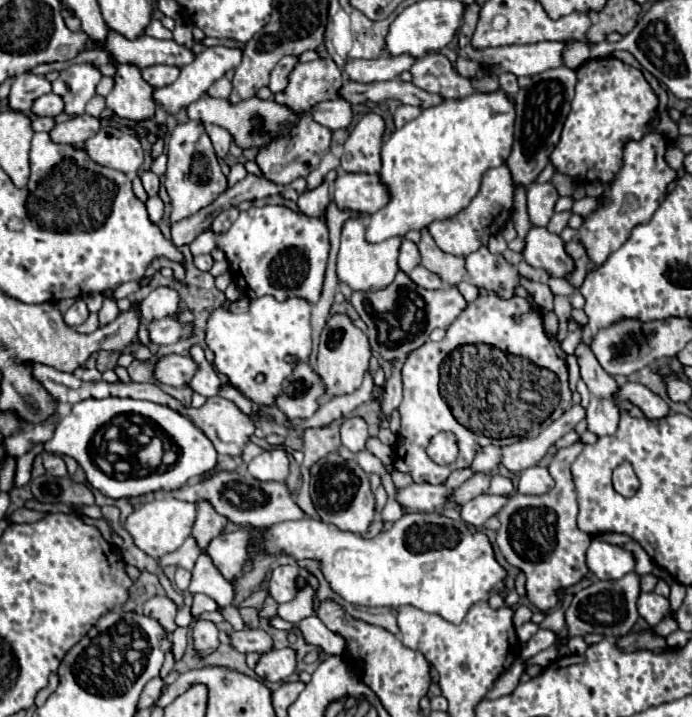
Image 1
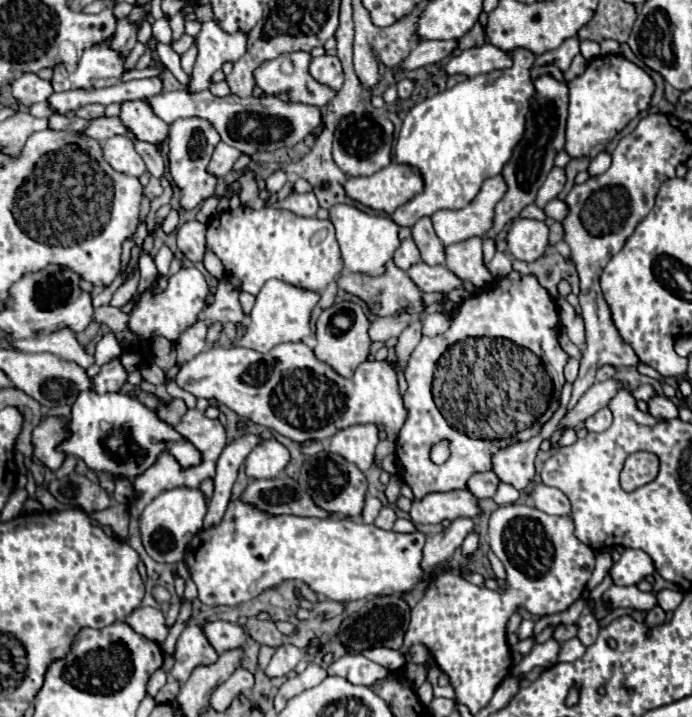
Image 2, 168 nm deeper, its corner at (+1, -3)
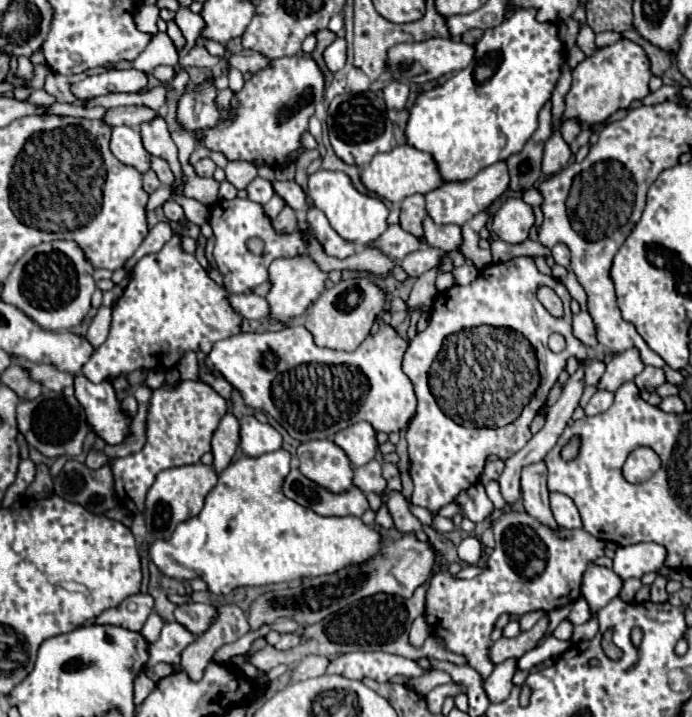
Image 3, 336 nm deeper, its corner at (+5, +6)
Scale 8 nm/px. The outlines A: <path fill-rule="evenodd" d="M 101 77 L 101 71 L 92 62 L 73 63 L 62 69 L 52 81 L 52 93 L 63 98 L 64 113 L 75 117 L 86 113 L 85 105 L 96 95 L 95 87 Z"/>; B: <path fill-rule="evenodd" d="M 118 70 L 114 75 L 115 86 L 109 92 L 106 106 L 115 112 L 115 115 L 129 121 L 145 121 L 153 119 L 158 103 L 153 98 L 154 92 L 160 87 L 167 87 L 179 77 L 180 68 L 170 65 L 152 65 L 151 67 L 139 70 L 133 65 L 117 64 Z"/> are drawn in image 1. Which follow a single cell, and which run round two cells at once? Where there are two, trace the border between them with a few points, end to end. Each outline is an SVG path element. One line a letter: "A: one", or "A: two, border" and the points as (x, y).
A: one
B: two, border (141, 70), (140, 75), (142, 78), (155, 90)

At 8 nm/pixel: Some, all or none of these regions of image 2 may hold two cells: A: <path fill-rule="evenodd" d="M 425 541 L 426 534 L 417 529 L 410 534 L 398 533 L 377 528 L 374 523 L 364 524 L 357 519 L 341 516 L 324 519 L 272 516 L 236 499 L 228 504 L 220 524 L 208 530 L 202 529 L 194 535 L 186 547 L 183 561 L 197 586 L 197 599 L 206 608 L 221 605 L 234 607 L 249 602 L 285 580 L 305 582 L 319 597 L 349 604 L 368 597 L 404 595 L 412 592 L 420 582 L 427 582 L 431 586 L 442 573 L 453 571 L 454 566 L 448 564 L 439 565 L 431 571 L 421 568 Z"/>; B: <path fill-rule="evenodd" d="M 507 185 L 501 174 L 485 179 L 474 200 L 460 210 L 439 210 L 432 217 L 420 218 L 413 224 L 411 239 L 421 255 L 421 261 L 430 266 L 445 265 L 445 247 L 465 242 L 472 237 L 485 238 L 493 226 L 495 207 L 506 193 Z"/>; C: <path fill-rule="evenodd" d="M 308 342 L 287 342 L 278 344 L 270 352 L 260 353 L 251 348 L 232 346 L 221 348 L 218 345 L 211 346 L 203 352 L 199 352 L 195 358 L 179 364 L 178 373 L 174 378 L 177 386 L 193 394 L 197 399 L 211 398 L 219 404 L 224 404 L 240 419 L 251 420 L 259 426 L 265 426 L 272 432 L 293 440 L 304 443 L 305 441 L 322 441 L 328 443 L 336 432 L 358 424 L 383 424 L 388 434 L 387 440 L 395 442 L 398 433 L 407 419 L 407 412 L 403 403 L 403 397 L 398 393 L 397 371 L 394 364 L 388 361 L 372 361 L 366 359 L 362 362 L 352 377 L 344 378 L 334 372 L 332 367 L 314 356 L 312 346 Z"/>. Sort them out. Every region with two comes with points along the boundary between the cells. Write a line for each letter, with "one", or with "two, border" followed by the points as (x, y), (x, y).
A: one
B: two, border (431, 217), (430, 221), (433, 230), (444, 247)
C: one

